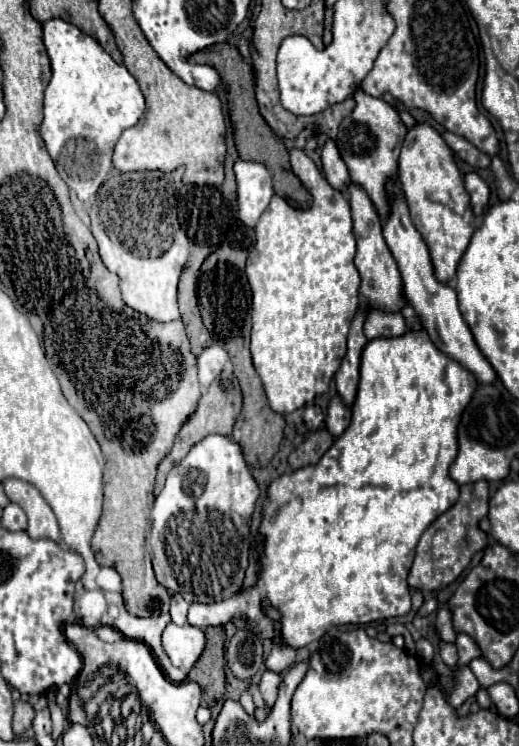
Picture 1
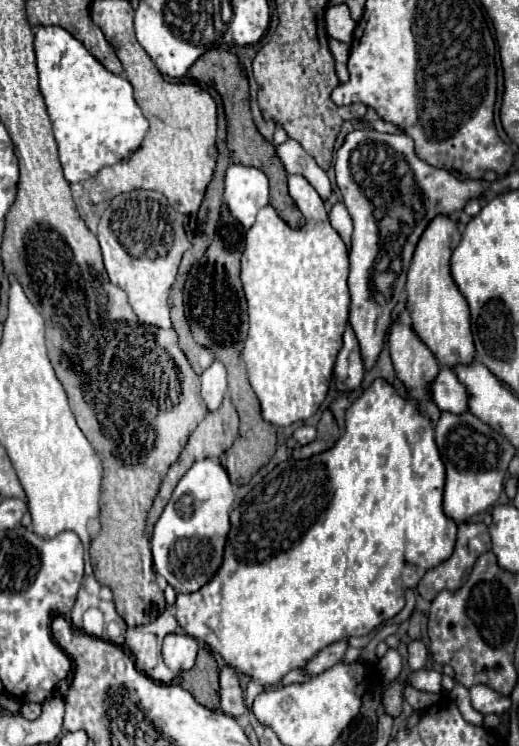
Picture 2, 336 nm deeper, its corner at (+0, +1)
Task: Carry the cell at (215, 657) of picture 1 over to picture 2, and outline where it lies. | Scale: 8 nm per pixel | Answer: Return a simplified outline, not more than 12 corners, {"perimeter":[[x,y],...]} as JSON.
{"perimeter":[[207,648],[175,682],[199,704],[219,708],[219,668]]}

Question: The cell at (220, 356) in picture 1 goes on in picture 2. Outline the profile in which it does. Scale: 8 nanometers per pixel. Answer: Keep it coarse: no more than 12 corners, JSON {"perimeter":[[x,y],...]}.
{"perimeter":[[215,360],[201,374],[201,396],[217,410],[227,390],[225,364]]}

